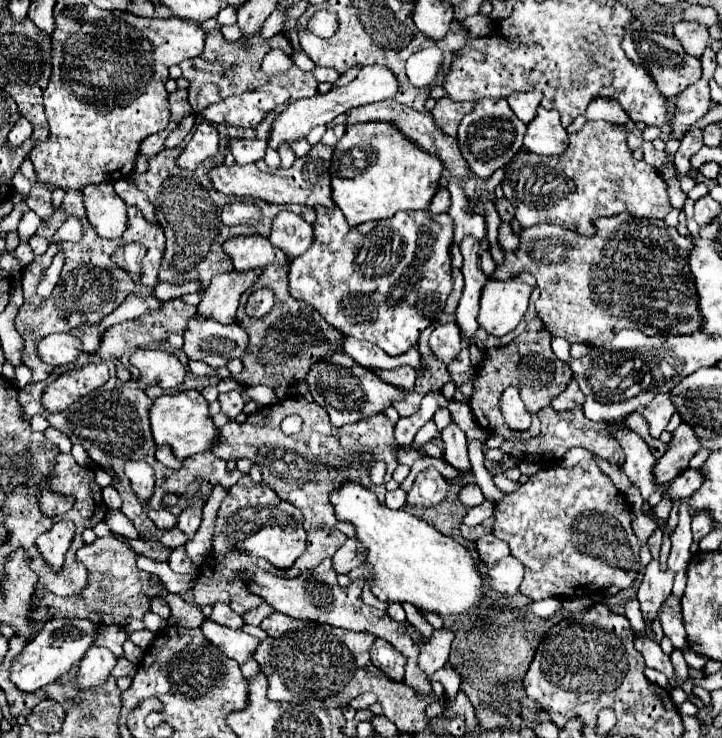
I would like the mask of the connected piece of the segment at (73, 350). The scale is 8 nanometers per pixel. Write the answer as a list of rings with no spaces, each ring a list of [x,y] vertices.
[[[52,333],[38,343],[38,357],[50,367],[60,367],[72,363],[78,353],[78,337],[72,333]]]

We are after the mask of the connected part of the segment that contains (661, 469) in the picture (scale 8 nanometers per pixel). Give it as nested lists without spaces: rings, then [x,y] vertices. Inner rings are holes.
[[[680,423],[672,431],[672,439],[668,443],[666,453],[654,465],[654,481],[656,481],[658,491],[662,485],[670,483],[674,477],[678,477],[678,473],[682,473],[688,467],[690,457],[696,455],[698,451],[700,451],[698,439],[694,437],[694,433],[690,433],[688,425]]]

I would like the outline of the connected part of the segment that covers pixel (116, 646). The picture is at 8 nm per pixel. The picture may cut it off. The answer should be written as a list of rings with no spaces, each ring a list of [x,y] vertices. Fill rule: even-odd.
[[[100,625],[96,631],[96,639],[94,645],[102,645],[106,649],[110,649],[116,657],[122,657],[122,643],[128,639],[124,627],[116,627],[116,625]]]

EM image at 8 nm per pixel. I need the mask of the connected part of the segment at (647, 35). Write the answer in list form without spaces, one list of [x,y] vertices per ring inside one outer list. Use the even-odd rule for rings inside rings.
[[[632,21],[624,27],[622,49],[634,65],[640,65],[650,73],[660,95],[664,95],[666,99],[674,99],[676,93],[682,93],[682,89],[686,89],[686,85],[692,85],[702,75],[700,59],[686,57],[686,53],[682,53],[682,47],[678,45],[678,41],[674,41],[672,37],[644,29],[640,21]]]

